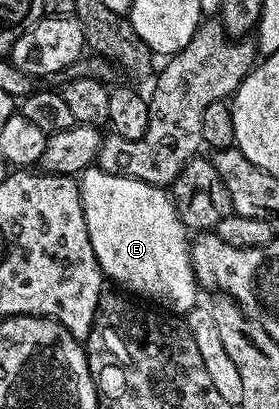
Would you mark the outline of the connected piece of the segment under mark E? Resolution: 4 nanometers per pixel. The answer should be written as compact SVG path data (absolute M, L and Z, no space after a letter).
M90 168L80 175L79 185L81 187L81 203L83 204L83 216L87 220L87 236L91 236L91 248L95 252L97 262L101 266L101 273L106 279L114 278L121 287L130 295L138 296L142 294L154 307L160 308L162 311L178 316L184 316L190 309L198 305L197 290L199 291L199 283L197 273L193 271L193 255L191 253L191 238L187 233L187 228L179 220L177 209L173 207L173 199L162 187L152 186L146 182L140 182L138 178L125 178L122 174L108 174L100 168Z

